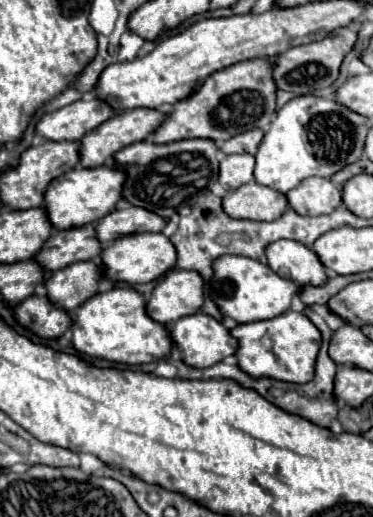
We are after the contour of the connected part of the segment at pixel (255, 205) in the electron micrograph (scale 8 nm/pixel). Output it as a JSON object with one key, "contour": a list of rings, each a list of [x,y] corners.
{"contour":[[[246,183],[236,191],[230,191],[222,199],[222,207],[234,219],[252,221],[274,221],[282,217],[286,207],[286,195],[260,183]]]}

